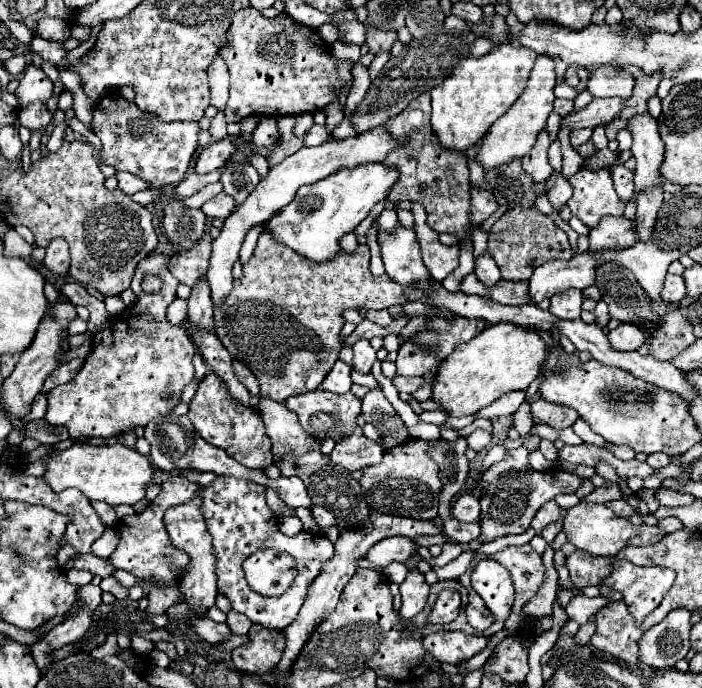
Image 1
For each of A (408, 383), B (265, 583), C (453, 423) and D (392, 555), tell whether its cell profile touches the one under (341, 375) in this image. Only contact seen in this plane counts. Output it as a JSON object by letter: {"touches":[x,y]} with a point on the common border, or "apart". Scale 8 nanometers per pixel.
{"A":"apart","B":"apart","C":"apart","D":"apart"}

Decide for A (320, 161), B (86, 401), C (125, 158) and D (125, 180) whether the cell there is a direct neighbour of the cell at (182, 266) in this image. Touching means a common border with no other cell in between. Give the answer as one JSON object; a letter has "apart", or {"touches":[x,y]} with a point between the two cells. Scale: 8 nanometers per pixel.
{"A":{"touches":[209,257]},"B":{"touches":[170,271]},"C":"apart","D":"apart"}

